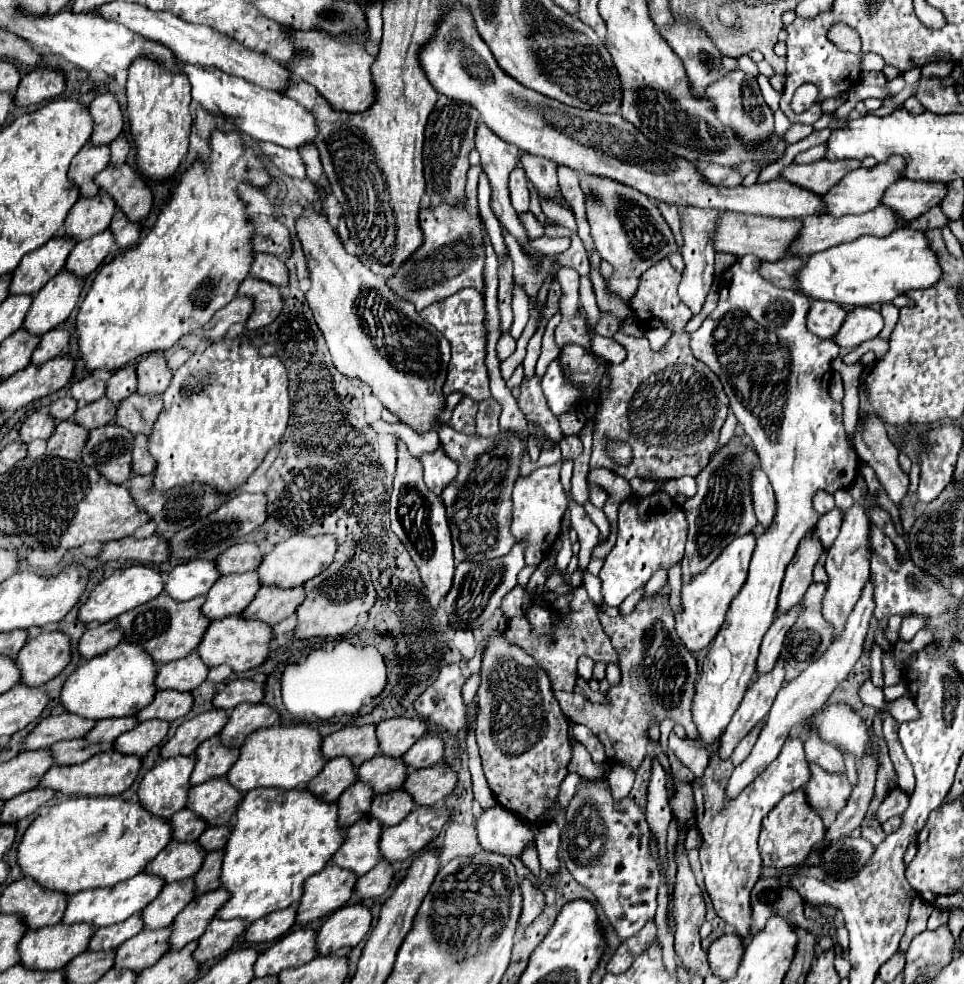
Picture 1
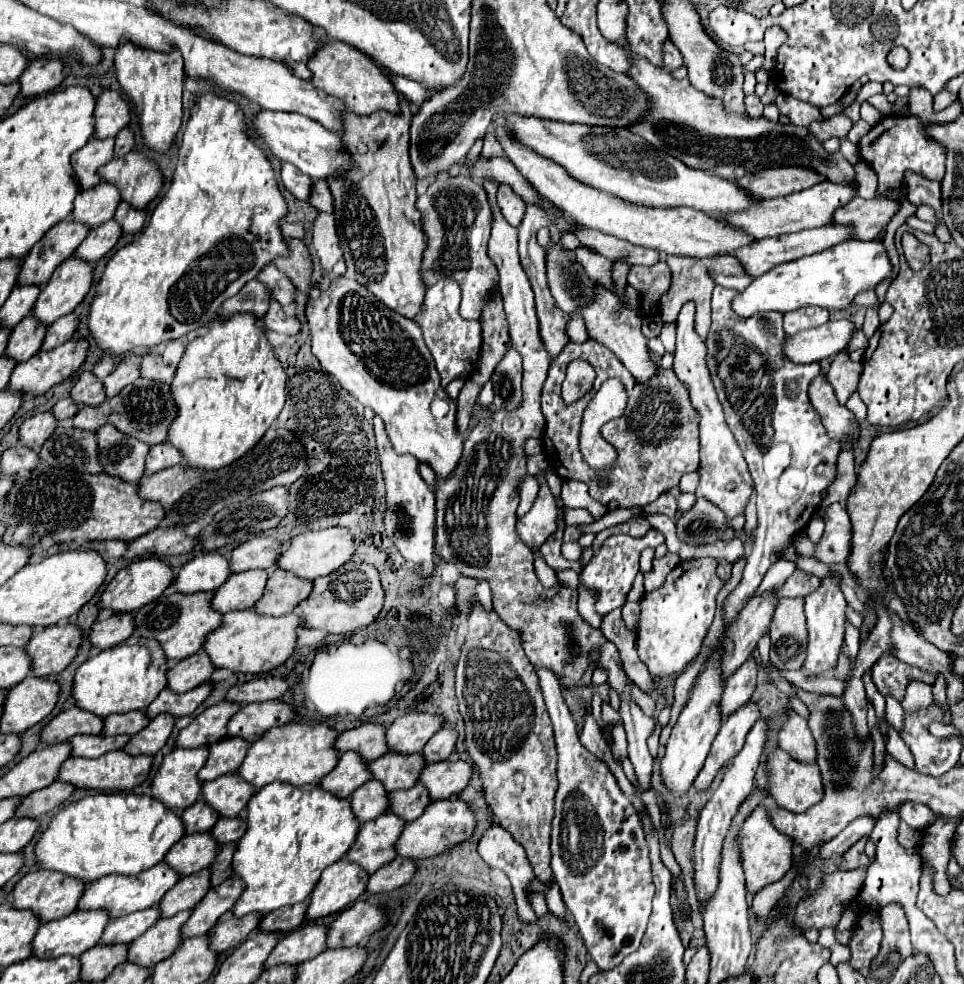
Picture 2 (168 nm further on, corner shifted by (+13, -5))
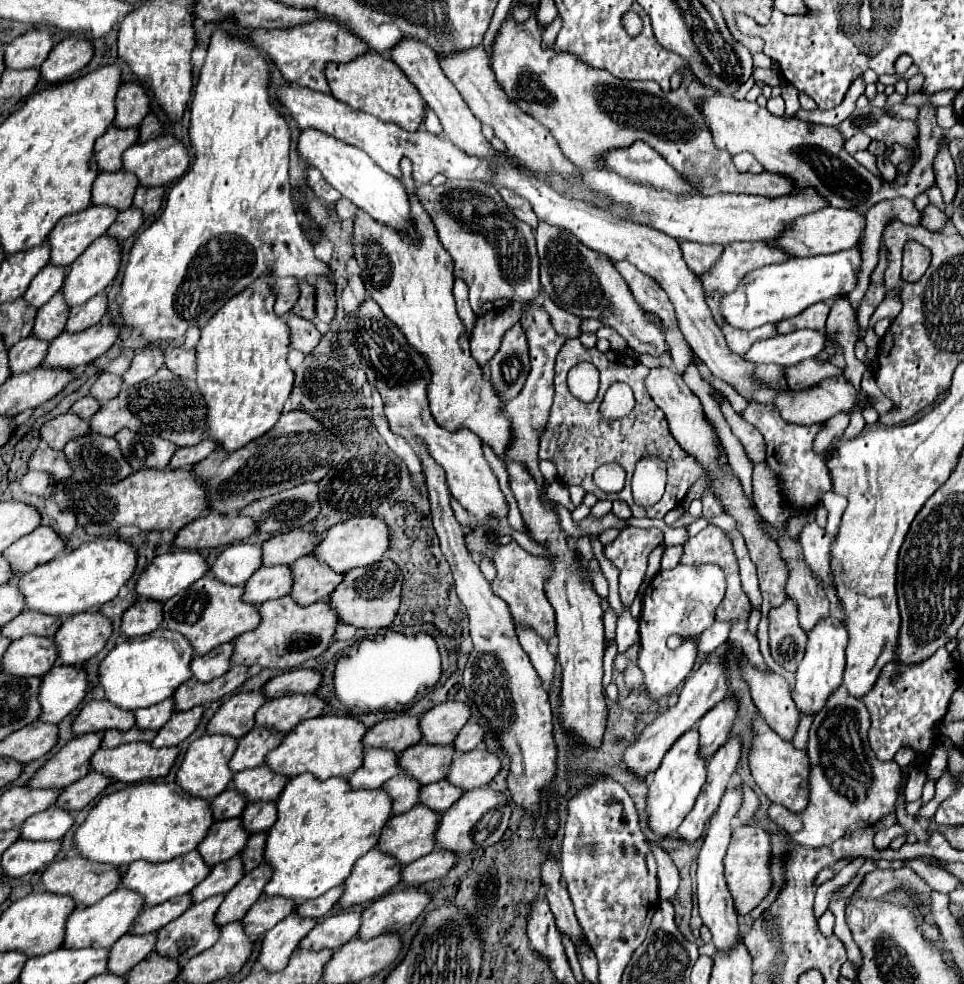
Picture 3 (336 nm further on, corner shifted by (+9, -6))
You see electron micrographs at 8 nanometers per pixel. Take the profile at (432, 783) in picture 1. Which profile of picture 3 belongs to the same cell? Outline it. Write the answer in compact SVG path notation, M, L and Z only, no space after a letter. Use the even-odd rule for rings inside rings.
M486 747L472 749L468 753L454 755L448 781L464 791L470 791L488 785L500 773L500 769L500 759Z

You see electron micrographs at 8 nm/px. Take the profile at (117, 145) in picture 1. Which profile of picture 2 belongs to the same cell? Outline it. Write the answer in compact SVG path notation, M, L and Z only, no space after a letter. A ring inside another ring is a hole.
M124 128L124 130L116 136L114 156L124 156L124 154L128 154L128 152L132 150L132 146L134 146L134 134L132 134L128 128Z

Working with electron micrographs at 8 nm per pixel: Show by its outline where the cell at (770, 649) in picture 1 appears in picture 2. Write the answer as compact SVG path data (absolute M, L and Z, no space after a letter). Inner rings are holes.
M750 656L738 670L732 674L724 684L722 694L722 716L732 714L736 708L746 704L756 688L756 676L758 676L758 662L754 656Z

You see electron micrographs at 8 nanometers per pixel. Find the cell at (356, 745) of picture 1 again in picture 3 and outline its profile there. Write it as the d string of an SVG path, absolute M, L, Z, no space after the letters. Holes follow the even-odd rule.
M394 717L394 719L384 719L372 729L368 729L364 737L366 747L386 747L394 749L396 753L402 753L404 749L412 747L412 741L420 741L420 717Z

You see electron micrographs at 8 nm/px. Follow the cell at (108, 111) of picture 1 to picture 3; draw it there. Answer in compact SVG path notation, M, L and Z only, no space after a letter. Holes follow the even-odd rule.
M126 83L116 97L116 127L138 127L150 111L150 99L140 83Z

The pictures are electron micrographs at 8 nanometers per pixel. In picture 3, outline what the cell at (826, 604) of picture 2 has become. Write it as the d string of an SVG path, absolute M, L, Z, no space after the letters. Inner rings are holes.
M832 617L820 621L808 635L806 653L796 669L796 685L792 691L792 699L800 715L816 715L828 701L828 695L832 695L832 691L836 691L836 687L842 685L842 671L846 665L844 661L846 643L848 643L848 633L844 625L840 625L840 621Z

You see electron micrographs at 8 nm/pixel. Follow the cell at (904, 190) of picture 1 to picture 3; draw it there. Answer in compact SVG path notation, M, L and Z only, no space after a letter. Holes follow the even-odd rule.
M824 207L824 211L816 211L812 215L804 215L804 219L798 219L784 231L780 239L768 241L768 245L780 247L782 251L788 251L792 257L808 257L808 255L826 255L826 253L836 253L842 249L856 247L860 235L864 233L866 219L864 215L858 215L852 209L834 209L834 207Z

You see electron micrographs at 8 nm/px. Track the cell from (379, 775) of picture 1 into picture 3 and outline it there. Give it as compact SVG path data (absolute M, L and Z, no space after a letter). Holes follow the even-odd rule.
M422 741L400 753L400 767L404 767L402 773L412 775L422 785L436 783L448 777L454 753L456 749L452 745L430 745Z

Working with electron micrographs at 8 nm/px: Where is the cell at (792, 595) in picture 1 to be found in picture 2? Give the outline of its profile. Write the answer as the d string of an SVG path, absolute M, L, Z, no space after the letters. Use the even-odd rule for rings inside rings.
M770 588L764 594L752 598L746 608L740 612L738 620L732 624L732 630L728 630L728 638L724 640L724 676L730 676L736 672L736 666L740 666L756 648L758 640L768 634L768 626L772 624L772 614L776 610L776 602L778 602L778 588Z

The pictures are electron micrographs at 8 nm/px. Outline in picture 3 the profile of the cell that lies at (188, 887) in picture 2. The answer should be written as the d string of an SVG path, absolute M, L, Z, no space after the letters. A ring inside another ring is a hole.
M240 855L214 865L212 873L196 889L192 889L194 903L200 903L218 893L228 893L242 877L244 877L244 863Z

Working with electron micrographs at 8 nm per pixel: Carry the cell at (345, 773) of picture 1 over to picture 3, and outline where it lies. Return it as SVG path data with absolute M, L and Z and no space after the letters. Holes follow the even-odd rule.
M366 749L364 765L350 777L354 789L380 789L388 779L400 773L398 753L390 749Z

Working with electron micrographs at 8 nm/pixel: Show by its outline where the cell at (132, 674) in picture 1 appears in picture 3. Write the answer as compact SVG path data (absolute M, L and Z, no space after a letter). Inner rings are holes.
M166 635L166 637L134 637L116 645L100 665L100 685L106 691L106 699L122 709L140 709L156 705L174 695L180 683L186 683L192 677L190 661L194 657L192 645L184 635Z

